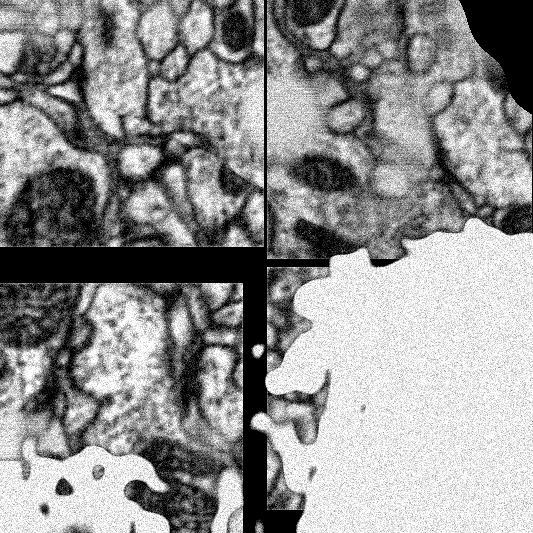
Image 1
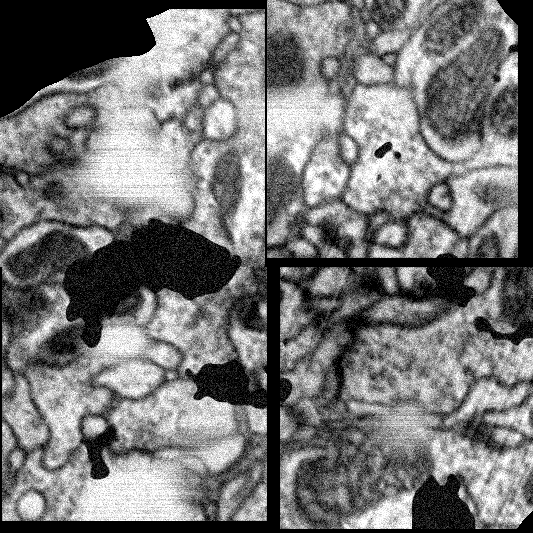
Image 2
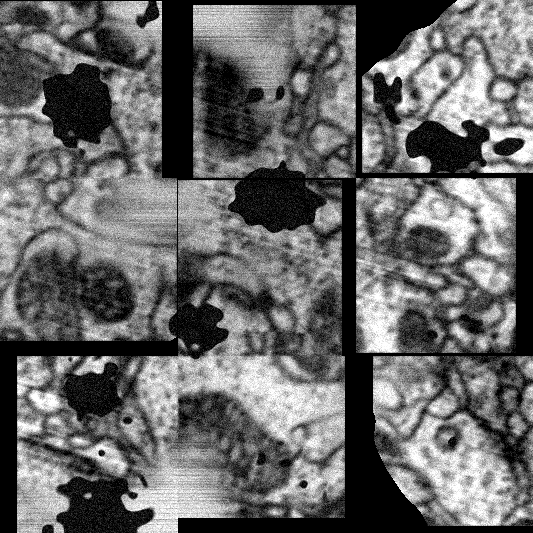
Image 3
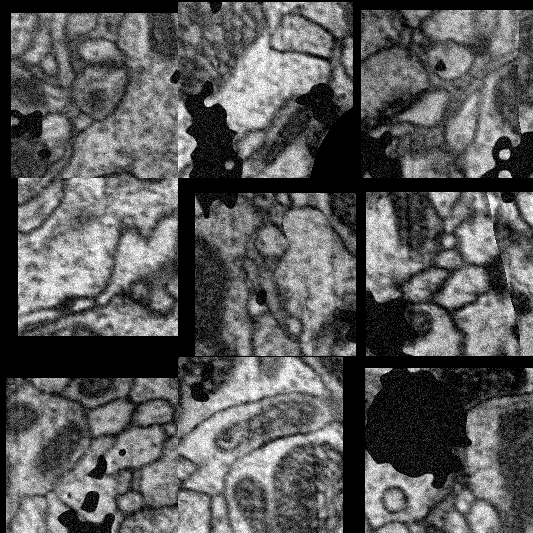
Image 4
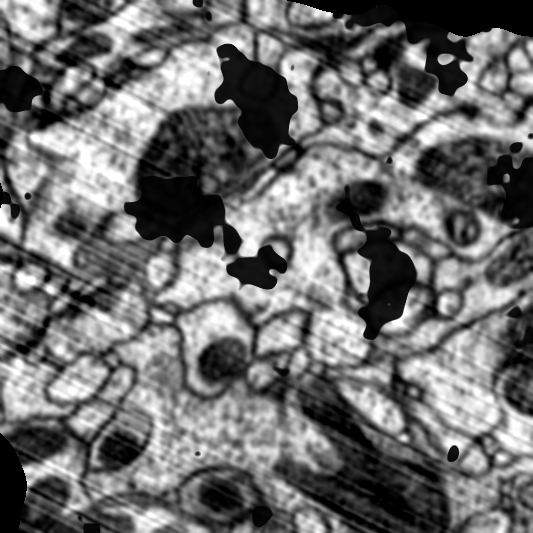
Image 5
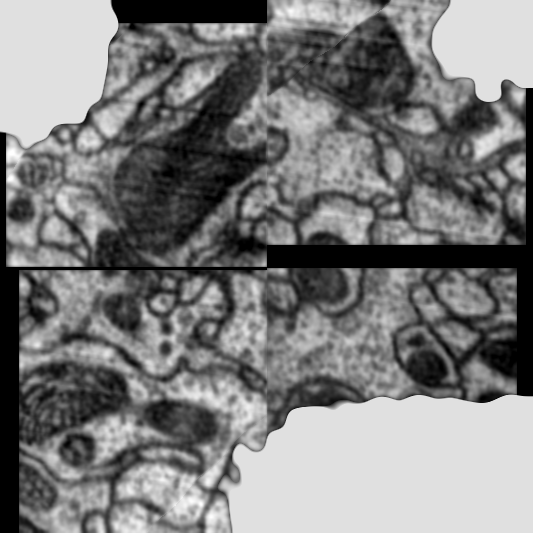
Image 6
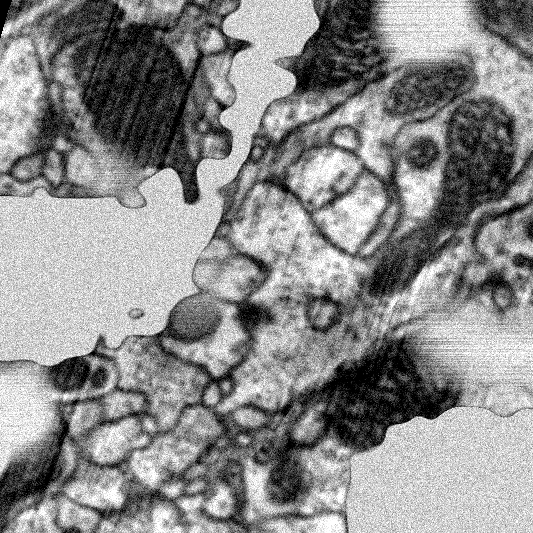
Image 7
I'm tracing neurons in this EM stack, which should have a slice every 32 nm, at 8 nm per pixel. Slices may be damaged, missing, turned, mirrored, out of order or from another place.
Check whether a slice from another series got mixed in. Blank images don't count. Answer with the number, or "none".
none

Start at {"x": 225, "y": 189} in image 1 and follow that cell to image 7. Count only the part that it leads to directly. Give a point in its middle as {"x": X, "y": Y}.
{"x": 207, "y": 332}

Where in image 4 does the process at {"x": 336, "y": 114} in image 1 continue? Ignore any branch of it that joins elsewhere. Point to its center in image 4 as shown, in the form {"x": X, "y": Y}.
{"x": 93, "y": 51}

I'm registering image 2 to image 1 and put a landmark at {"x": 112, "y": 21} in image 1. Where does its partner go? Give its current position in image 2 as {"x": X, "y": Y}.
{"x": 136, "y": 424}

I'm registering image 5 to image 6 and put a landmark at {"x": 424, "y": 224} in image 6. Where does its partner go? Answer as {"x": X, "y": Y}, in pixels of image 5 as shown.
{"x": 125, "y": 332}

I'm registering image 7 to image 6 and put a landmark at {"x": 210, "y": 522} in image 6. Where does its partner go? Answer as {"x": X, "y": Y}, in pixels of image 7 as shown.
{"x": 283, "y": 198}

